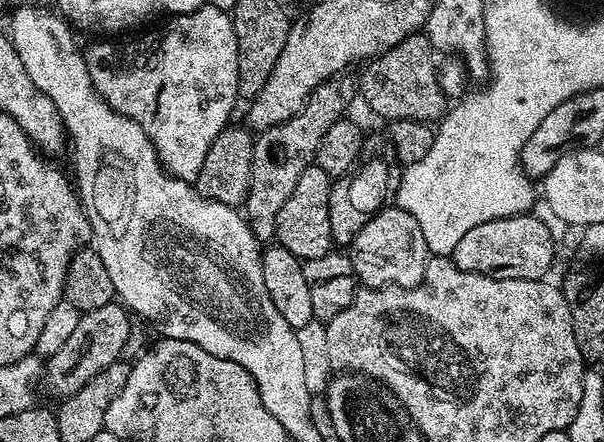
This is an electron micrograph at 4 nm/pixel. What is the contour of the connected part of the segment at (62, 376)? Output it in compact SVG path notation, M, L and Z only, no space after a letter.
M113 301L96 309L82 313L79 325L73 330L68 341L64 342L56 353L44 363L44 387L57 397L65 397L76 393L83 385L88 385L100 369L108 369L108 365L119 362L123 358L122 350L130 339L130 319L132 315L121 302Z

